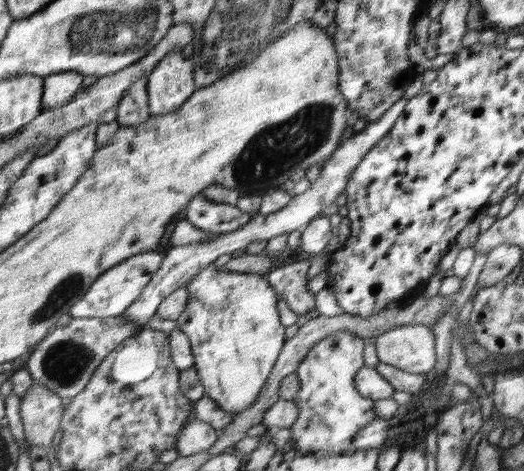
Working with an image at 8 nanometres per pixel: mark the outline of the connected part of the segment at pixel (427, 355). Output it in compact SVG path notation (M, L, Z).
M411 324L395 327L374 339L379 361L419 374L435 365L435 334L431 326Z

